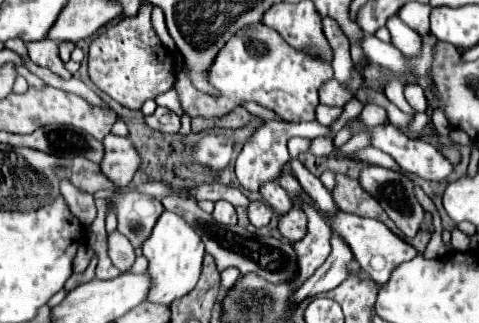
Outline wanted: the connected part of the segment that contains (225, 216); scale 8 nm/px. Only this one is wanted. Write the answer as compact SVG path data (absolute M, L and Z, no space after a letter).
M216 201L214 219L224 225L236 225L236 209L228 201Z

